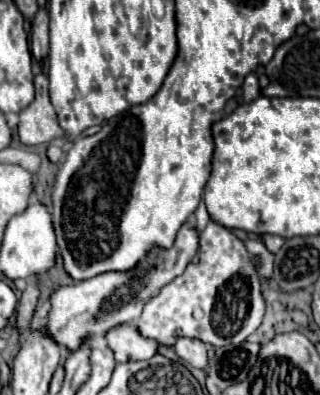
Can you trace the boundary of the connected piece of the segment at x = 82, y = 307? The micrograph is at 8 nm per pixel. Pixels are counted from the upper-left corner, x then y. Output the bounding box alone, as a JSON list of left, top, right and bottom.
[37,224,199,350]

